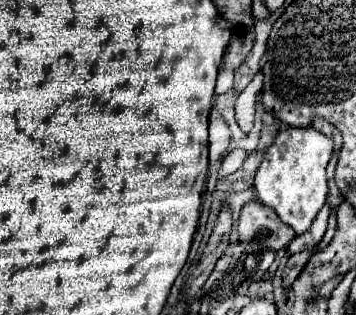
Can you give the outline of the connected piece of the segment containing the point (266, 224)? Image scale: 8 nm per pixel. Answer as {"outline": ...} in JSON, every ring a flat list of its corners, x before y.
{"outline":[[250,201,242,207,238,231,240,241,260,241,274,251,284,249,296,237,294,229,284,225,278,215,260,201]]}

